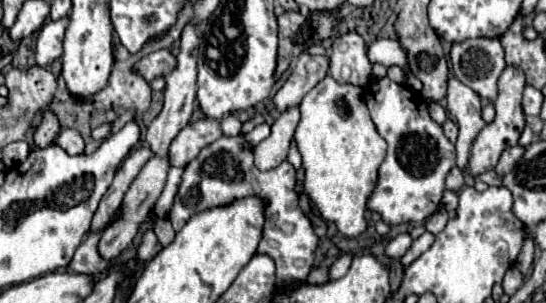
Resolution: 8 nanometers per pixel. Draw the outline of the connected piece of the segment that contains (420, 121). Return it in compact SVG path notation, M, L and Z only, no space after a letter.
M387 77L373 79L363 99L369 107L377 133L387 141L387 157L379 167L379 181L369 209L377 211L389 225L403 221L425 221L439 209L445 189L445 177L455 165L455 145L445 137L439 123L429 115L427 101L405 85L399 85Z

